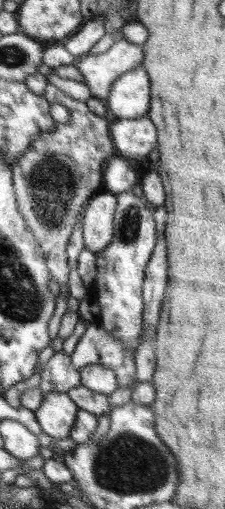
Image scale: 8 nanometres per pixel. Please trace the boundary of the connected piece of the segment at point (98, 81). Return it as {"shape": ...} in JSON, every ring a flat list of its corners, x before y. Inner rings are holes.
{"shape":[[118,40,106,51,88,56,72,65,83,75,84,83,92,92,92,97,106,99,113,82,122,74,142,65,143,48,126,40]]}

